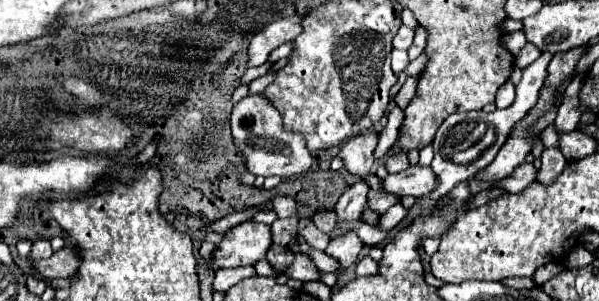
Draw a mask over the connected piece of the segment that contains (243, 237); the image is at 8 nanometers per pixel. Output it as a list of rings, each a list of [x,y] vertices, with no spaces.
[[[248,220],[234,226],[224,234],[222,242],[214,252],[212,268],[230,266],[254,266],[268,254],[272,246],[272,230],[268,224]]]

